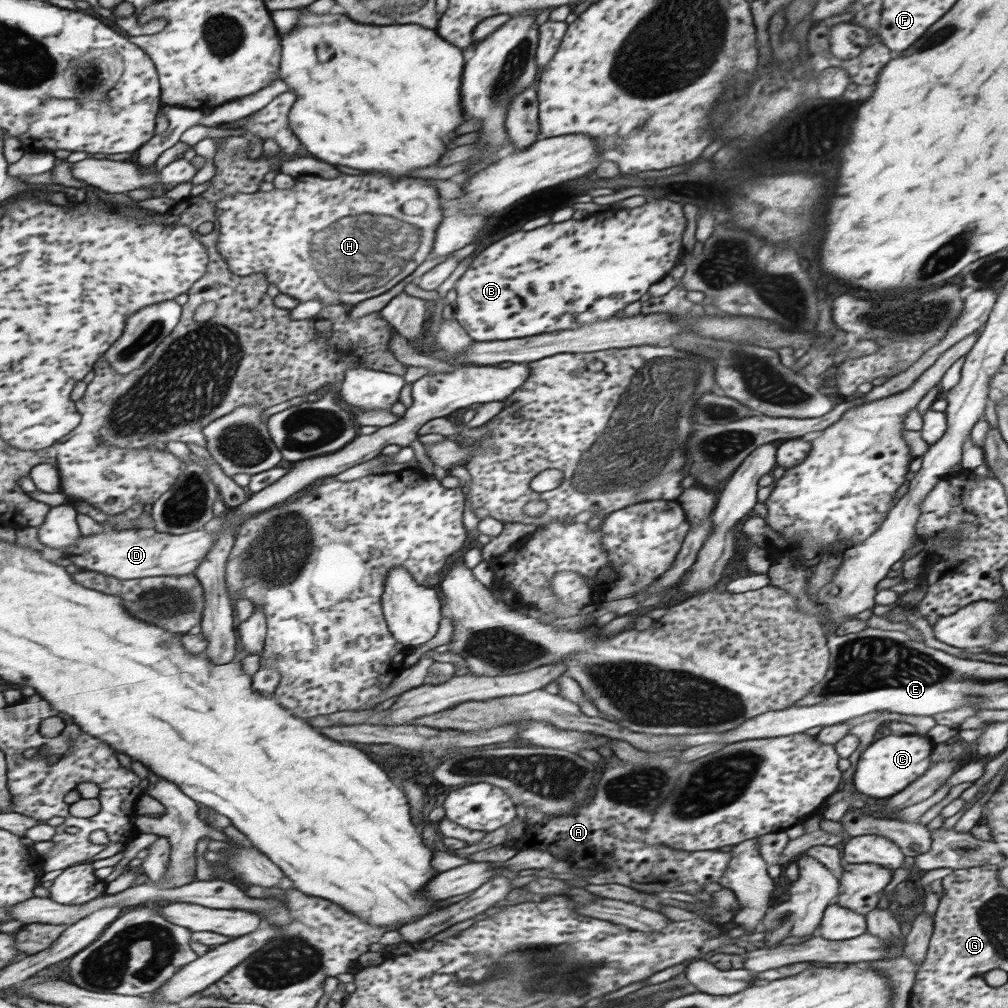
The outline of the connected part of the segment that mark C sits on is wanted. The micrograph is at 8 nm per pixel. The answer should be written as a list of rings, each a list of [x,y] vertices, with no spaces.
[[[917,732],[911,736],[893,736],[893,733],[871,742],[859,755],[853,774],[855,790],[871,798],[893,797],[906,788],[917,776],[922,776],[929,766],[931,742]]]

